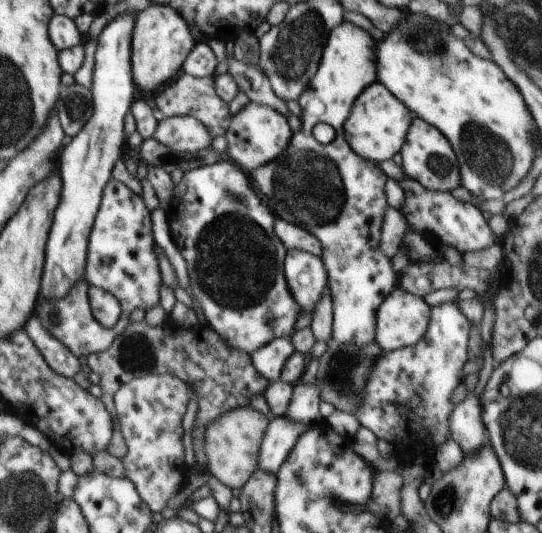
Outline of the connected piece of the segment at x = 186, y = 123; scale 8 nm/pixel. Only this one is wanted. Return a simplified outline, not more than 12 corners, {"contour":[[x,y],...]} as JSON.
{"contour":[[196,117],[158,122],[153,139],[194,154],[215,138]]}

